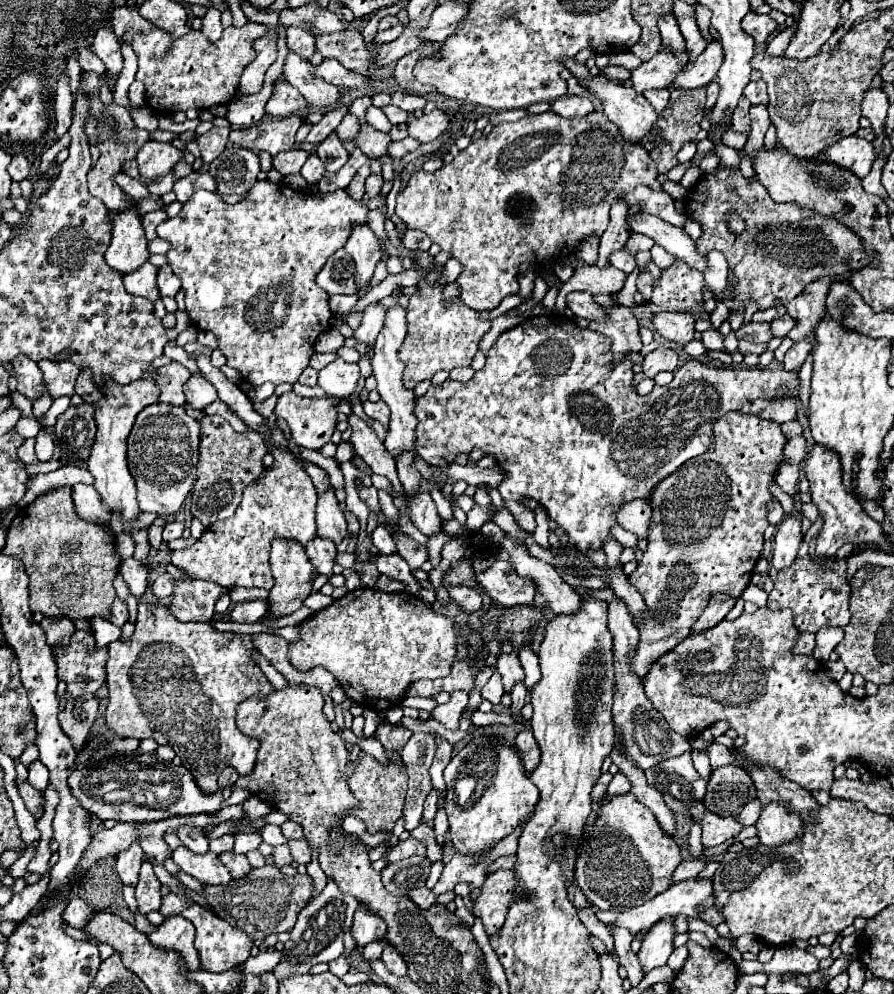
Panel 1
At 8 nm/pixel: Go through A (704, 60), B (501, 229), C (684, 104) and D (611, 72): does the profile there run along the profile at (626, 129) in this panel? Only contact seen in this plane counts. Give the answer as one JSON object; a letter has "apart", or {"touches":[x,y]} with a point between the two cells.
{"A":"apart","B":{"touches":[618,130]},"C":{"touches":[651,132]},"D":{"touches":[610,79]}}

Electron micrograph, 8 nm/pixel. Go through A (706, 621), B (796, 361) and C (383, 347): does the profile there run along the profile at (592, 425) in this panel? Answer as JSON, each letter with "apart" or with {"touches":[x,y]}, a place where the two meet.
{"A":"apart","B":{"touches":[790,370]},"C":{"touches":[415,438]}}

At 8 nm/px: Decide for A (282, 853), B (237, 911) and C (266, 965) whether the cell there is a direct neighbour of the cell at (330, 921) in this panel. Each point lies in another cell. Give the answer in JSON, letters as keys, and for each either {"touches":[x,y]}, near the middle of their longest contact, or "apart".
{"A":"apart","B":{"touches":[297,913]},"C":{"touches":[278,961]}}

